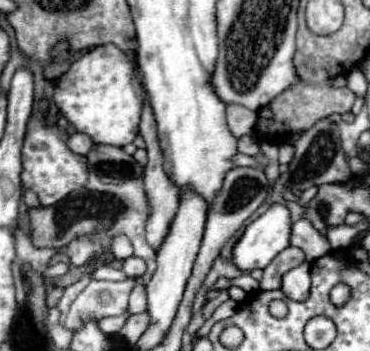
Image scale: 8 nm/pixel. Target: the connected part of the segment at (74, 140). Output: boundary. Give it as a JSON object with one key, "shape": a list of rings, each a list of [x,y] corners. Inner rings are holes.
{"shape":[[[73,133],[73,135],[69,135],[67,137],[67,145],[69,145],[69,149],[71,151],[75,151],[75,153],[79,153],[79,155],[87,155],[91,149],[93,149],[93,139],[89,137],[89,135],[85,135],[85,133]]]}

